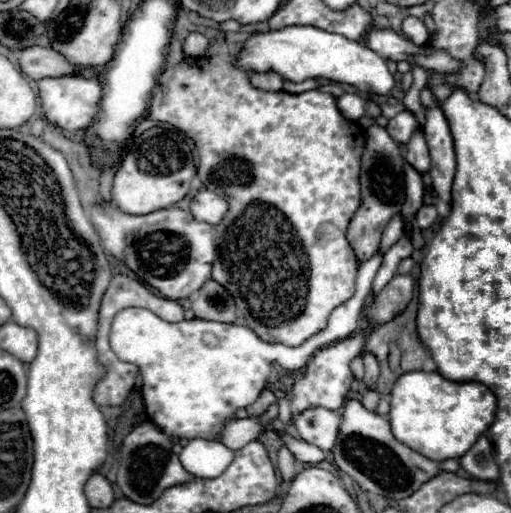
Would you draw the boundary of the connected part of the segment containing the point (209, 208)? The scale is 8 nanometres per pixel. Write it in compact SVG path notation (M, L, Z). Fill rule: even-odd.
M201 189L191 199L191 205L189 205L189 211L195 217L195 221L203 221L209 225L219 225L227 209L229 209L227 199L209 189Z

